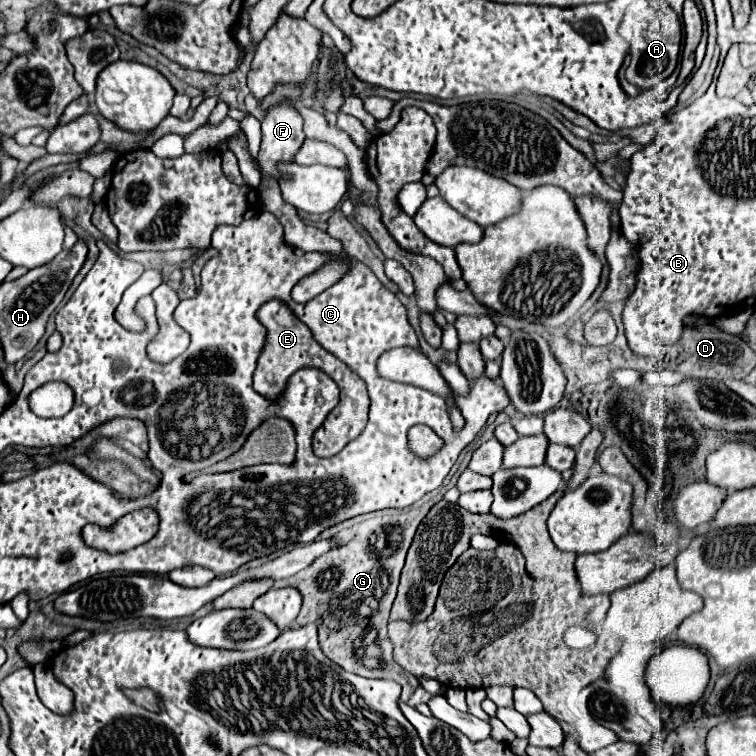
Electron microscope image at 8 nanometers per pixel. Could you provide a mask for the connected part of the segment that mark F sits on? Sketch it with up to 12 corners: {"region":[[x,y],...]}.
{"region":[[289,102],[261,121],[261,176],[281,182],[277,164],[293,162],[305,140]]}

